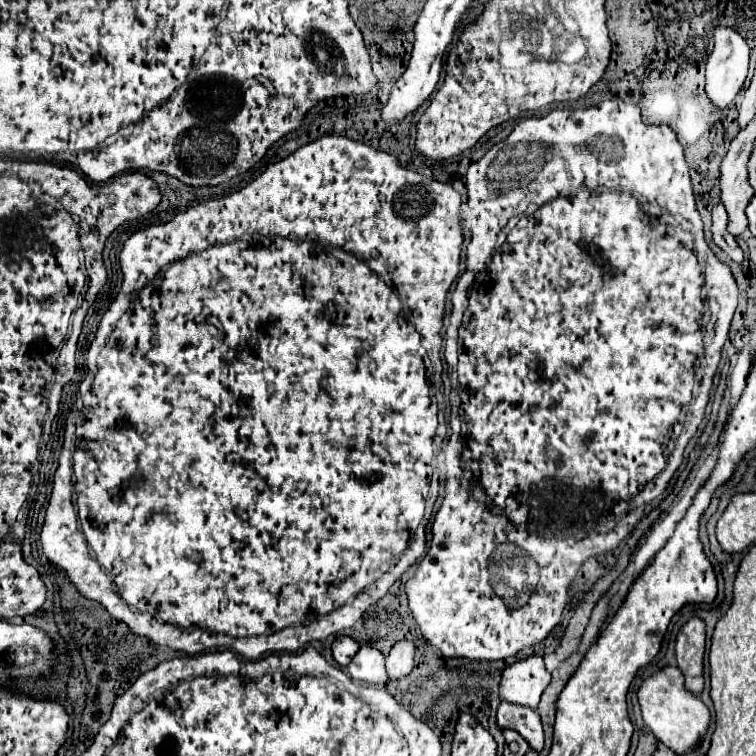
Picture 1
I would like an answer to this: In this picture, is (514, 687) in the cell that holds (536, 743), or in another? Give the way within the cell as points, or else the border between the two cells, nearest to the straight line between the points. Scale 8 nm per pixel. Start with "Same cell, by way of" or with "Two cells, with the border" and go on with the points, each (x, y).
Two cells, with the border (501, 701), (508, 701), (510, 704), (524, 705), (528, 708), (537, 709)

